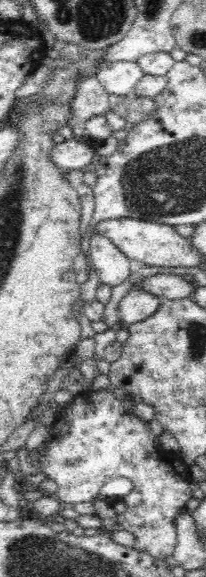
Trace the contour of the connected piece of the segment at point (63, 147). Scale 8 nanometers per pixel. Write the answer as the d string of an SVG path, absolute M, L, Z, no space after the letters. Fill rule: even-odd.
M70 139L61 144L55 144L49 154L49 159L62 171L86 170L90 167L93 156L95 153L91 145Z

